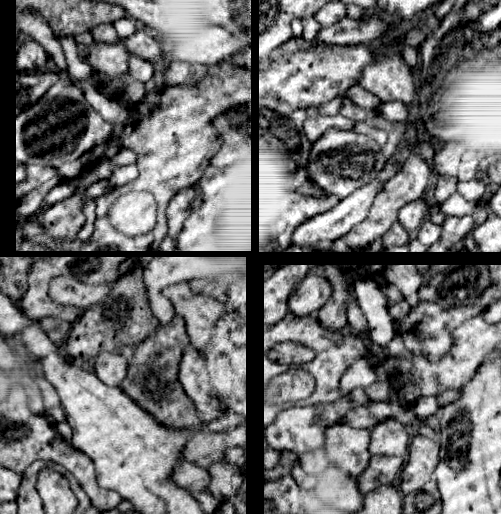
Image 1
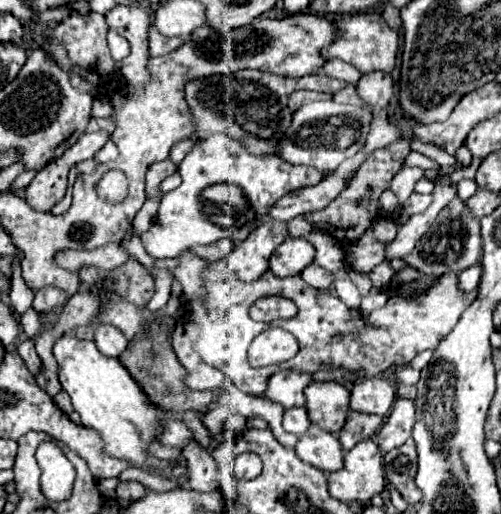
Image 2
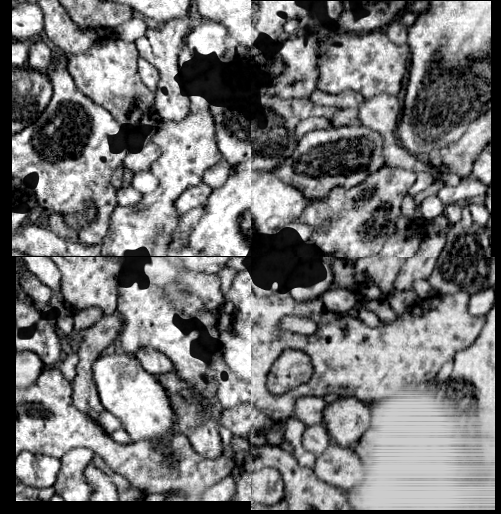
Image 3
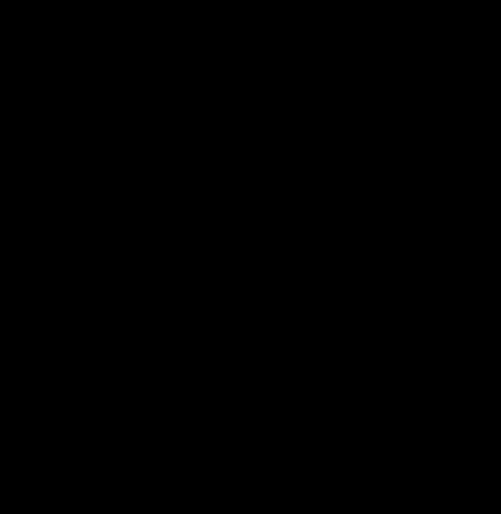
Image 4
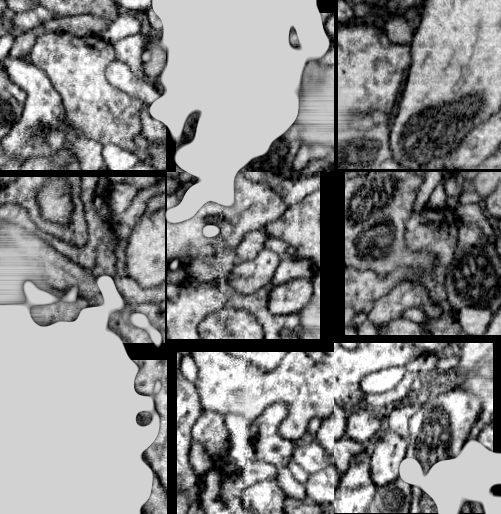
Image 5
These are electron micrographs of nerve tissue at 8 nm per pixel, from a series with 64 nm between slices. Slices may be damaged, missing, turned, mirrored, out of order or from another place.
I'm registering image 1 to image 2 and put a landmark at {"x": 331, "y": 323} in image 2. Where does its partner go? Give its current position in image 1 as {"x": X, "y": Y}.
{"x": 350, "y": 363}

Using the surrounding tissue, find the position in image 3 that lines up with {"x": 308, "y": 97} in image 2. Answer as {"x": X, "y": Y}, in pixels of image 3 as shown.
{"x": 318, "y": 123}

